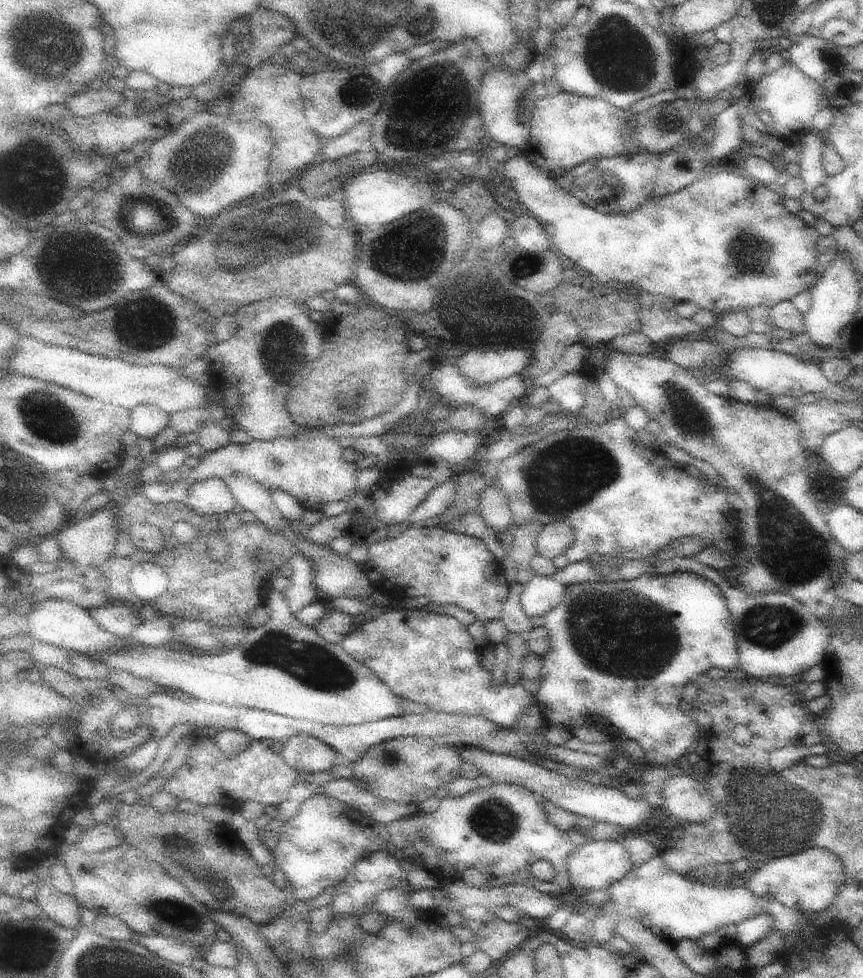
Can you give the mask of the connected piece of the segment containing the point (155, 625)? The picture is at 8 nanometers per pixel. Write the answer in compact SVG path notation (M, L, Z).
M164 614L156 615L152 620L142 621L131 634L136 643L149 647L164 647L176 639L170 628L171 617Z

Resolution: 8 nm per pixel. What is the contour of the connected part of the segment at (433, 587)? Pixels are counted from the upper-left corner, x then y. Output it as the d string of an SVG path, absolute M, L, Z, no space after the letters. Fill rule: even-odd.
M425 523L412 526L404 530L398 537L383 541L376 545L367 547L368 558L359 563L358 566L370 579L376 592L382 592L391 600L402 600L414 598L414 596L425 596L430 600L446 606L446 604L457 604L470 612L474 612L476 618L482 624L488 624L490 620L498 620L502 616L502 606L508 598L510 583L504 577L504 567L490 549L476 537L455 533L442 528L439 523Z

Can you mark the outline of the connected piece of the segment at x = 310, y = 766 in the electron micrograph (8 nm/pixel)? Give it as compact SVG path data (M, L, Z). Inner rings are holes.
M308 733L291 736L280 755L288 766L299 772L324 772L341 761L337 751Z

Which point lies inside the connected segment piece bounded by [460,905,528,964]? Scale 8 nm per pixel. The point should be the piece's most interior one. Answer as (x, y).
(497, 938)

